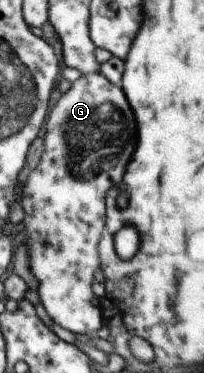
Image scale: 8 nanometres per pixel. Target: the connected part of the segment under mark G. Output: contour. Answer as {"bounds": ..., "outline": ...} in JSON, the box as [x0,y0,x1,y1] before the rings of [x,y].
{"bounds":[19,71,136,339],"outline":[[[98,71],[93,74],[84,74],[81,78],[78,78],[75,82],[72,82],[70,90],[62,96],[57,98],[54,108],[51,108],[50,116],[46,120],[46,134],[44,134],[44,153],[42,154],[40,163],[34,172],[30,174],[26,184],[19,190],[19,204],[24,210],[23,228],[28,235],[28,264],[30,265],[30,271],[38,279],[37,294],[39,302],[44,306],[48,316],[56,324],[70,330],[78,338],[86,339],[91,336],[96,336],[96,332],[104,324],[100,309],[97,307],[97,299],[92,290],[92,285],[96,282],[94,279],[94,273],[100,267],[99,253],[97,250],[100,238],[105,230],[104,222],[104,205],[106,194],[109,189],[117,186],[122,182],[122,176],[124,176],[124,170],[126,170],[126,164],[128,160],[132,158],[134,154],[134,148],[136,148],[136,120],[134,120],[135,114],[132,114],[132,108],[128,104],[123,89],[111,84],[101,73]]]}

